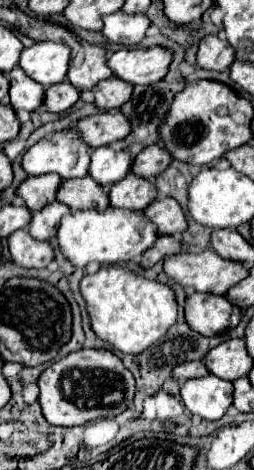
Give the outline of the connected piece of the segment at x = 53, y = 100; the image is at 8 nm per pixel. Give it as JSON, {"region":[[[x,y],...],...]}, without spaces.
{"region":[[[65,80],[65,82],[45,88],[43,106],[47,108],[47,112],[59,114],[59,112],[69,110],[77,100],[79,100],[79,92],[71,84],[67,84],[67,80]]]}

